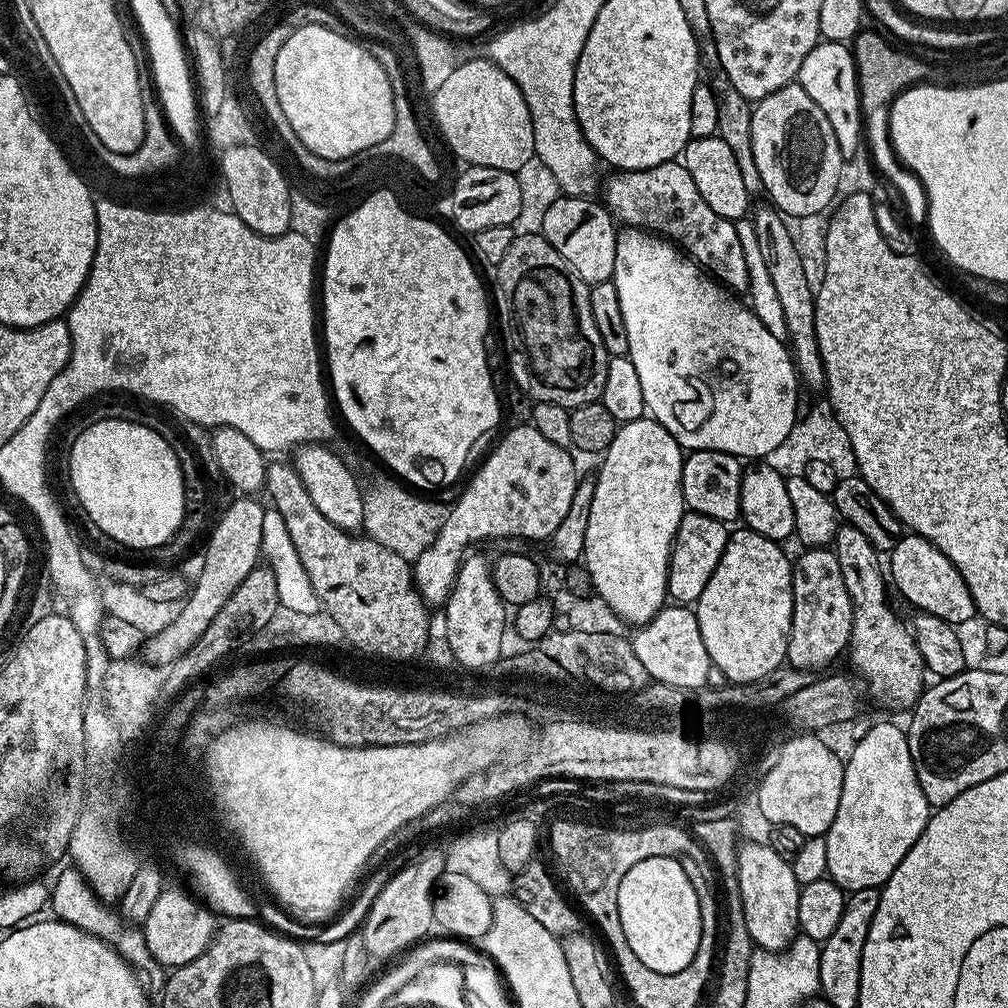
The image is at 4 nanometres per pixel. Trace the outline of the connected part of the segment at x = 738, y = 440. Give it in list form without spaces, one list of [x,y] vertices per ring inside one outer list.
[[[621,227],[616,234],[616,249],[614,250],[614,274],[612,284],[618,290],[618,306],[622,306],[622,319],[626,322],[626,334],[630,338],[628,357],[634,362],[634,370],[638,370],[638,378],[642,381],[642,398],[645,409],[651,419],[659,422],[662,427],[680,443],[684,450],[710,450],[725,452],[741,458],[768,458],[771,452],[788,444],[788,436],[792,427],[798,422],[796,416],[796,386],[798,377],[796,364],[789,345],[785,341],[774,338],[766,326],[752,311],[743,299],[737,298],[729,289],[721,286],[695,260],[689,258],[671,240],[656,235],[655,232],[645,232],[642,228]]]

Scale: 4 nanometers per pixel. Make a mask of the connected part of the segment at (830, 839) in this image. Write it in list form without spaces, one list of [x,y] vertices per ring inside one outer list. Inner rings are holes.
[[[896,724],[874,725],[844,760],[838,814],[824,836],[827,875],[849,893],[880,888],[906,858],[910,846],[918,842],[929,815],[926,794],[914,774],[907,731]]]

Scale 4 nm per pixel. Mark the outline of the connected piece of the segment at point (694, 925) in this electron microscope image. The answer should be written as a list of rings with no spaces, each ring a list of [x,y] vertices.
[[[677,857],[646,858],[646,862],[630,866],[630,870],[626,870],[626,878],[622,878],[622,886],[618,886],[618,916],[631,949],[638,960],[650,970],[658,974],[672,975],[690,966],[702,934],[699,900]]]

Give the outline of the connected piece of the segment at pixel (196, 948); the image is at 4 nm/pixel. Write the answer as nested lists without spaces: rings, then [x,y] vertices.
[[[165,887],[142,923],[150,954],[168,970],[180,968],[186,962],[194,962],[194,958],[198,958],[198,954],[206,950],[206,946],[216,935],[217,917],[195,895],[187,894],[180,888]]]

